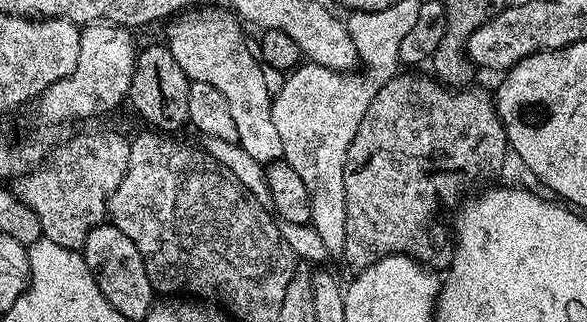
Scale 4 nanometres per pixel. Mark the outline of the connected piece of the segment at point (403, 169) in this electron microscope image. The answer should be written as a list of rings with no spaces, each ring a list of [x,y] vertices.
[[[402,72],[391,78],[389,82],[381,83],[376,96],[372,100],[372,104],[368,104],[368,112],[364,112],[364,120],[360,120],[360,128],[356,128],[356,136],[352,136],[352,144],[348,148],[346,163],[344,164],[344,200],[346,201],[346,211],[348,212],[344,261],[351,266],[351,271],[357,272],[368,268],[372,264],[376,264],[376,260],[380,260],[389,254],[406,254],[435,272],[449,270],[454,259],[454,240],[448,222],[438,218],[438,202],[456,201],[455,203],[457,203],[463,197],[461,194],[473,182],[480,181],[485,170],[490,170],[493,166],[500,165],[502,153],[507,153],[506,133],[498,115],[498,108],[494,105],[494,94],[491,91],[474,90],[475,88],[452,90],[443,86],[441,82],[433,77],[430,78],[421,78],[418,72]]]

